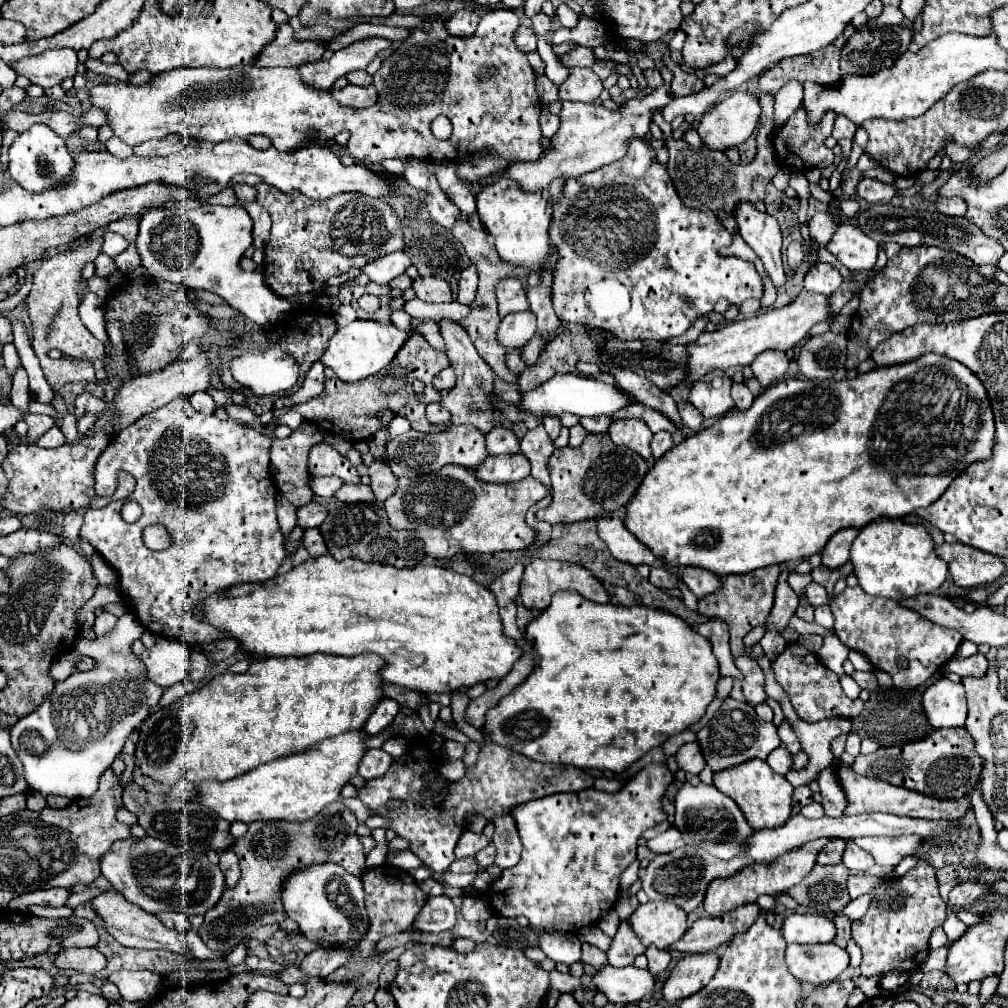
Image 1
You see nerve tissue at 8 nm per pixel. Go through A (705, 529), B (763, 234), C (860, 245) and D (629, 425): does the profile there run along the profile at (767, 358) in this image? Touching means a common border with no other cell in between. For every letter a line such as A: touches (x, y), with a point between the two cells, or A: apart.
A: touches (774, 383)
B: apart
C: apart
D: apart

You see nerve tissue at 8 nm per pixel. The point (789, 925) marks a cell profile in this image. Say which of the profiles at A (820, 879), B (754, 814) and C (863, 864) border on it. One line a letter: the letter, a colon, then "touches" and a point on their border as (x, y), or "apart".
A: touches (825, 916)
B: apart
C: apart

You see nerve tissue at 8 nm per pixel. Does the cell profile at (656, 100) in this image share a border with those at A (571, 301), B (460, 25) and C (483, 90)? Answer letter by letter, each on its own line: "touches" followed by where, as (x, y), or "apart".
A: touches (607, 164)
B: apart
C: touches (533, 160)

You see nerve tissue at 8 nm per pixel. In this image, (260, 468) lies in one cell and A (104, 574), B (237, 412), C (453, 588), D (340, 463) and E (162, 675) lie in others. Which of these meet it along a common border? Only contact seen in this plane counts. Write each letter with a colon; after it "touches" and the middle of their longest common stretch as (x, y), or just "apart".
A: touches (110, 566)
B: touches (236, 421)
C: touches (221, 592)
D: apart
E: touches (175, 638)

